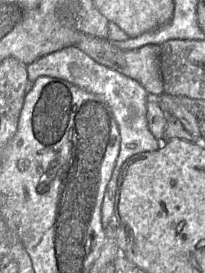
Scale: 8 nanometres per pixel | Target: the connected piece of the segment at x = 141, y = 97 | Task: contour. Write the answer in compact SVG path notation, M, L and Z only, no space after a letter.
M71 45L40 57L27 66L28 81L50 76L66 80L87 92L101 96L110 107L120 132L120 149L111 179L107 185L101 206L101 221L104 227L114 223L114 201L117 181L122 165L132 156L156 151L163 141L157 140L148 128L147 102L150 95L136 80L99 64L75 45Z

